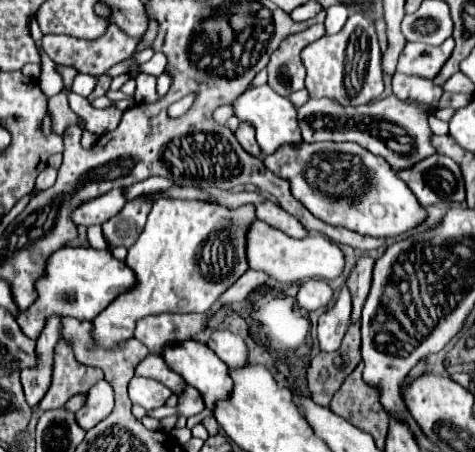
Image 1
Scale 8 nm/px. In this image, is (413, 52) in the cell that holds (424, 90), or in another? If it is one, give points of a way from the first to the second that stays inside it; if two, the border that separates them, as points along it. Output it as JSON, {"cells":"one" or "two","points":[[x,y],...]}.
{"cells":"two","points":[[395,72],[400,72],[409,76],[418,76],[421,78],[433,80]]}

